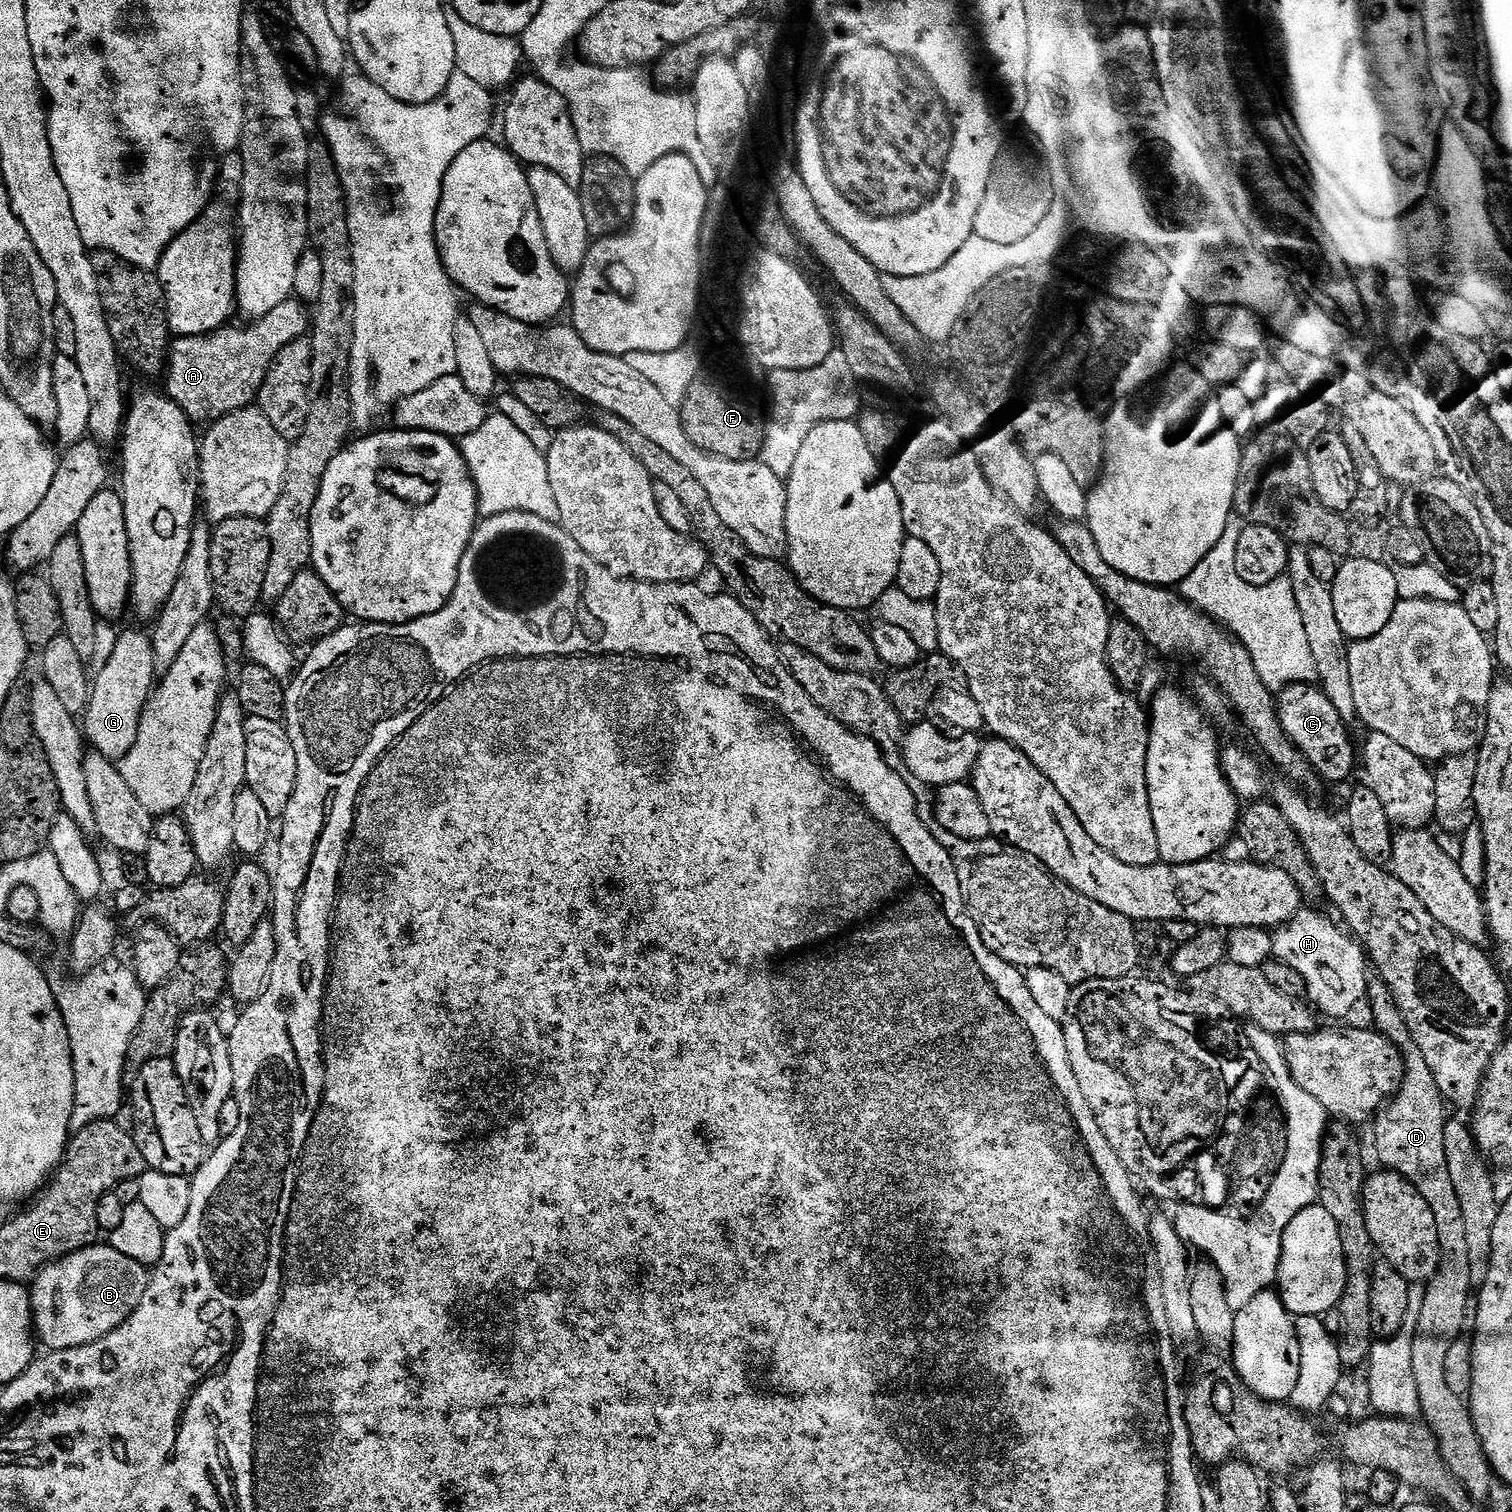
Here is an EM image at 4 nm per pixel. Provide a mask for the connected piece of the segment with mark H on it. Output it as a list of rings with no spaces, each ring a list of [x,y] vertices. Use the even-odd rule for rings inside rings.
[[[1301,910],[1288,924],[1282,924],[1272,932],[1272,955],[1277,960],[1292,966],[1297,977],[1308,987],[1307,999],[1325,1017],[1348,1016],[1356,1008],[1356,1003],[1365,999],[1370,983],[1370,964],[1366,959],[1366,953],[1359,943],[1335,919],[1327,920],[1320,912],[1307,912]]]

